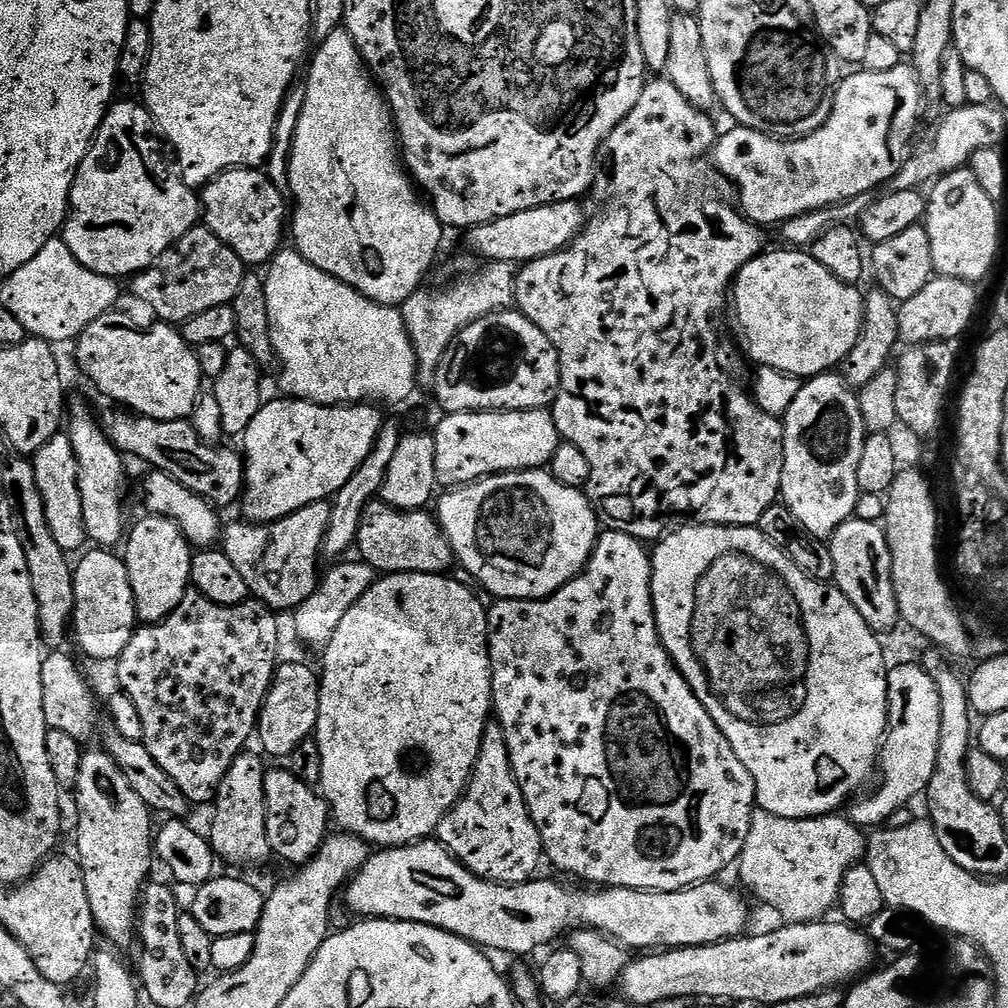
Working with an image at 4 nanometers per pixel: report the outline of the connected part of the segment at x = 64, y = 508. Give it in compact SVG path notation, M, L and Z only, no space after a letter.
M67 431L57 432L54 438L50 438L50 442L46 442L46 446L37 450L32 465L38 478L42 502L46 506L46 520L50 522L50 532L54 534L58 546L62 546L64 552L79 553L89 543L89 538L82 515L81 491L78 490L77 455L74 454L74 446Z

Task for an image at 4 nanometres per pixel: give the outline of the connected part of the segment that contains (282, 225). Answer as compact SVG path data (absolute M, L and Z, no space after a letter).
M229 168L227 172L223 172L221 176L217 176L215 180L210 184L205 184L202 189L202 220L213 234L217 235L230 249L234 250L234 253L242 260L246 266L252 266L252 264L261 264L261 266L267 265L271 261L272 257L280 251L282 247L282 241L280 239L286 236L286 212L284 216L284 196L278 189L272 185L272 180L268 176L263 176L265 173L258 168Z

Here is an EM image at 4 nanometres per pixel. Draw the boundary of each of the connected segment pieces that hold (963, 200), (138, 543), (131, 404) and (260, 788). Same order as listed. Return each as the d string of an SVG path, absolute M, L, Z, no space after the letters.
M965 166L948 172L931 185L926 200L926 227L930 234L930 252L934 254L934 269L941 277L977 282L992 268L996 260L996 247L1000 244L1000 220L996 217L997 201L982 190L978 178L974 178L971 167Z
M145 515L136 525L131 525L126 536L128 549L122 552L122 559L128 567L130 586L134 590L136 619L141 625L157 624L164 620L178 602L190 591L192 579L192 558L194 548L184 537L183 530L169 517Z
M113 310L106 314L102 314L100 318L94 319L90 326L86 326L85 330L75 341L74 348L76 348L76 360L80 363L82 371L88 375L88 380L101 392L104 396L109 396L109 401L115 402L117 405L123 406L125 409L131 410L137 416L148 416L150 419L158 420L188 420L192 413L195 412L197 404L200 402L202 395L202 377L200 375L199 358L197 356L197 349L185 342L183 335L173 325L169 323L157 322L149 328L140 328L138 325L131 323L123 312Z
M245 750L234 758L230 770L222 778L220 787L216 789L214 809L216 813L212 816L212 832L210 831L210 843L212 851L216 853L221 861L228 864L260 864L267 856L273 855L270 846L270 838L266 834L266 786L264 785L264 774L266 765L255 756L251 750Z

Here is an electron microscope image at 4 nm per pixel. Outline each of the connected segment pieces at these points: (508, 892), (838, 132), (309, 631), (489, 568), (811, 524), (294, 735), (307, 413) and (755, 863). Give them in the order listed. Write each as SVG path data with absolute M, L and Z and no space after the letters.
M425 838L416 841L415 844L406 844L402 848L385 848L369 855L367 862L360 867L359 872L348 881L346 893L348 892L348 904L357 912L360 918L383 918L385 920L409 920L415 924L429 924L435 928L441 928L443 932L449 932L455 936L460 936L464 940L469 940L471 944L479 946L481 949L489 950L493 948L496 952L509 952L512 958L528 958L535 948L540 948L543 944L548 944L551 940L556 940L560 935L571 933L573 930L591 930L599 932L613 940L625 949L644 948L640 950L671 950L674 948L700 948L704 944L718 944L722 940L734 940L745 935L748 924L748 904L732 888L727 888L721 882L705 882L696 884L693 888L683 888L680 892L642 892L638 888L610 888L605 887L603 890L588 890L592 892L571 892L568 888L563 888L560 884L555 884L552 880L533 879L527 884L495 884L493 880L484 880L481 876L475 876L468 867L443 844L432 838Z
M901 62L894 70L874 74L852 70L836 88L836 97L830 118L814 134L800 140L778 140L758 130L732 126L729 132L721 131L710 153L711 163L727 180L732 181L738 193L738 204L745 217L761 226L781 226L799 215L835 208L859 196L875 193L879 184L887 185L904 165L908 143L920 120L920 107L924 104L925 89L911 63Z
M350 559L333 563L331 565L333 568L323 573L314 594L310 594L310 598L306 598L306 602L302 602L294 610L296 636L308 648L317 650L328 648L330 638L334 638L334 630L338 630L342 617L350 614L350 606L354 606L354 602L358 602L358 598L362 598L362 594L366 594L366 590L370 590L370 586L378 579L378 573L365 560Z
M548 470L499 472L473 484L461 484L439 497L440 528L452 547L453 557L492 598L502 600L547 600L583 572L602 531L592 501L581 489L562 486Z
M840 374L814 376L805 379L801 383L800 389L798 390L798 398L794 398L794 402L790 402L790 410L782 417L782 423L784 425L784 465L782 466L780 494L783 507L788 508L790 514L794 514L794 518L798 518L798 522L802 522L802 526L806 526L806 530L810 530L810 534L814 534L823 540L828 540L834 534L834 530L838 530L838 526L842 526L842 522L851 520L857 515L856 503L862 500L862 493L858 486L858 462L862 458L862 446L864 445L866 429L862 422L860 397L844 383L844 377Z
M296 660L289 664L281 663L260 711L258 737L261 746L272 756L290 755L307 736L309 739L315 733L319 701L320 678L317 669L312 669L308 664L299 664Z
M283 399L261 404L242 437L243 519L254 524L273 524L299 508L334 497L371 454L386 421L381 409L368 402L333 406Z
M757 812L752 815L750 822L750 834L746 834L746 846L742 846L742 854L738 861L738 869L740 868L740 880L765 904L768 908L773 908L778 915L781 916L781 921L790 924L811 924L820 922L825 919L824 916L828 911L837 907L840 890L842 888L842 878L846 878L846 870L850 870L854 865L861 863L865 859L864 856L864 836L865 833L857 828L845 815L829 814L826 816L811 816L805 820L795 820L794 818L778 818L769 812Z

